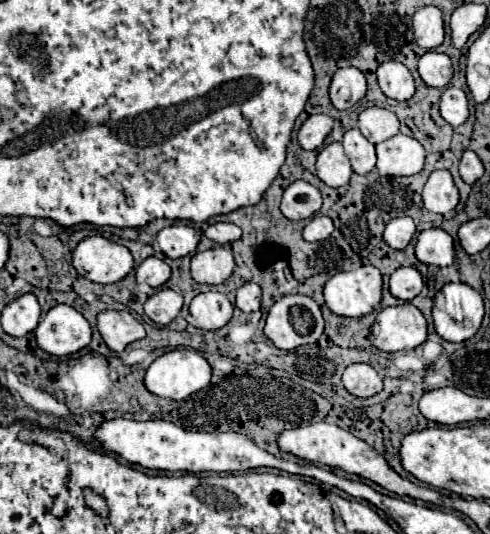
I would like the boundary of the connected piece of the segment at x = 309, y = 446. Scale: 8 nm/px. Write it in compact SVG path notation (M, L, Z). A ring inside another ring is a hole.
M318 422L318 424L308 424L308 426L300 426L294 430L284 430L278 436L278 446L284 452L292 452L308 462L318 462L318 464L326 464L332 468L340 468L348 474L358 474L366 480L376 482L378 486L398 494L398 496L410 496L413 499L419 499L424 502L439 505L441 503L440 492L430 487L418 486L402 476L398 476L392 466L384 460L382 454L378 454L370 444L366 444L364 440L352 436L350 432L334 426L334 424L326 424L326 422Z

